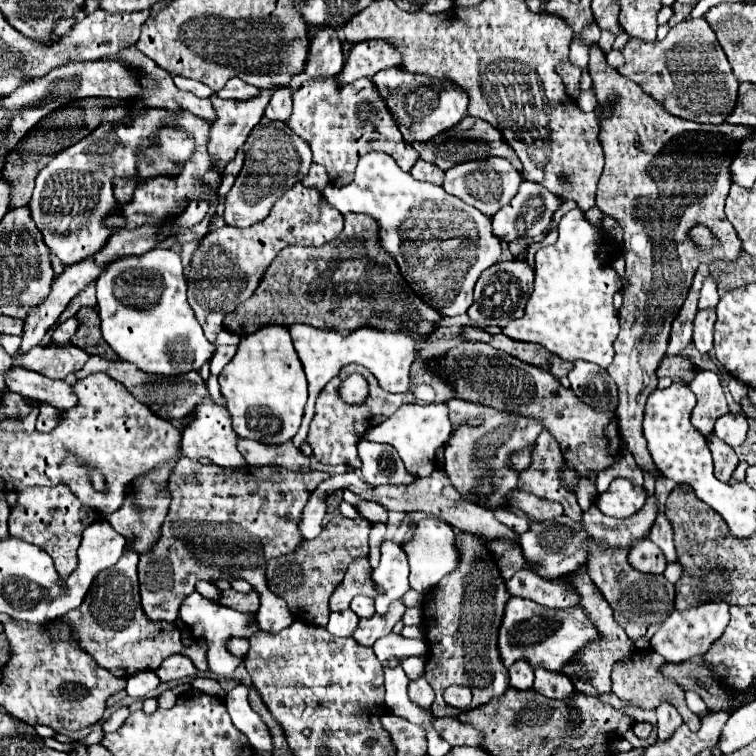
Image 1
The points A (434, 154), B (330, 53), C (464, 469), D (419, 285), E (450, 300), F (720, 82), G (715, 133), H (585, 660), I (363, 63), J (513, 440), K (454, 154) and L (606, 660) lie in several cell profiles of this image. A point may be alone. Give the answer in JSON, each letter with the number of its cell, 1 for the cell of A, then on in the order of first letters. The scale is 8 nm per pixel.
{"A":1,"B":2,"C":3,"D":4,"E":4,"F":5,"G":6,"H":7,"I":8,"J":3,"K":1,"L":7}

